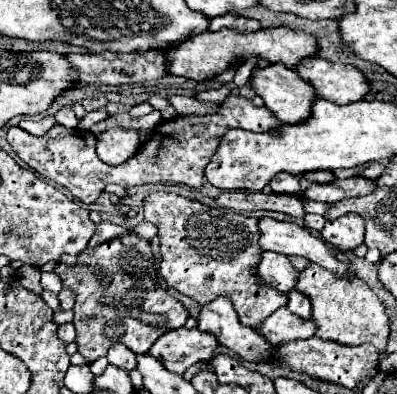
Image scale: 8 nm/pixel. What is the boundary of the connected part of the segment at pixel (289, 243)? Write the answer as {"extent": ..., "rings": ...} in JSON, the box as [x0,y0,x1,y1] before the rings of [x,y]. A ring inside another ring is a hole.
{"extent":[258,217,356,275],"rings":[[[260,217],[258,221],[260,229],[260,249],[264,251],[276,251],[282,255],[300,255],[308,261],[318,263],[324,269],[334,271],[336,275],[356,275],[352,265],[340,263],[334,257],[334,251],[330,251],[324,241],[316,235],[312,235],[306,227],[276,221],[272,217]]]}

